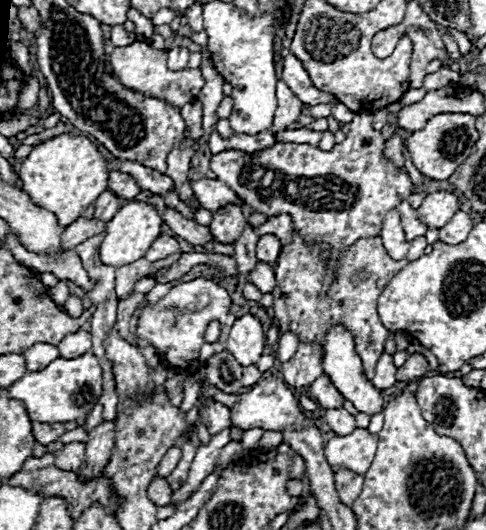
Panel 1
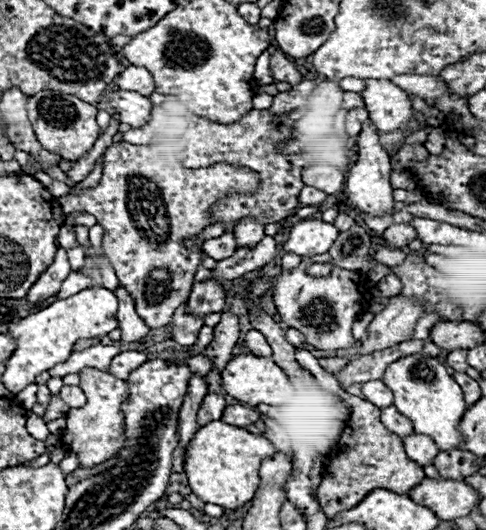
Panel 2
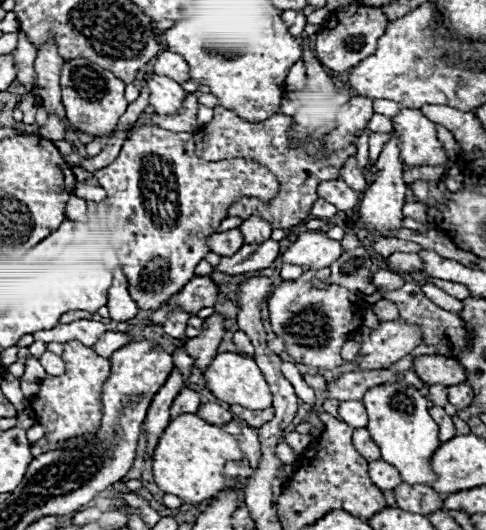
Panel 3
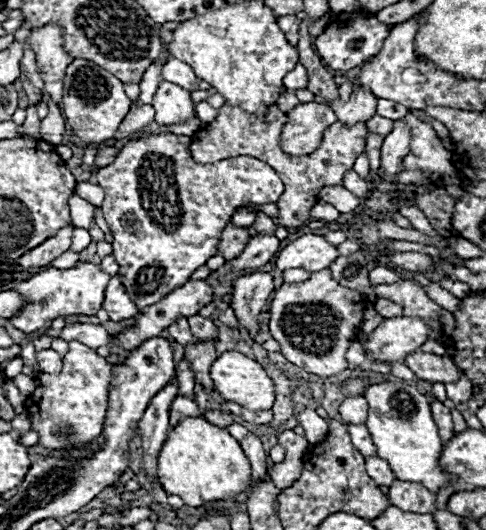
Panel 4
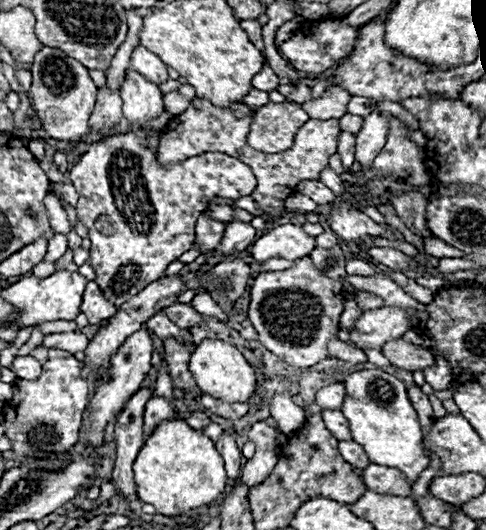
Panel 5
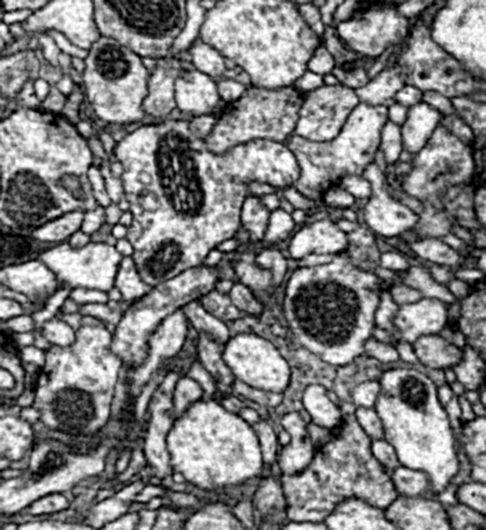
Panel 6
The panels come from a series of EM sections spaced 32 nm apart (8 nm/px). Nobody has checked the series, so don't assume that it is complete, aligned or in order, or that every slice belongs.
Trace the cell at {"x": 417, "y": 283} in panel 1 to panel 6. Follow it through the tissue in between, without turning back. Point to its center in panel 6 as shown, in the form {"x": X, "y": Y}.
{"x": 262, "y": 30}

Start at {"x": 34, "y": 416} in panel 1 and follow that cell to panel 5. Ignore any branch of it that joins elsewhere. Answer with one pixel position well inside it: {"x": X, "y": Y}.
{"x": 383, "y": 423}

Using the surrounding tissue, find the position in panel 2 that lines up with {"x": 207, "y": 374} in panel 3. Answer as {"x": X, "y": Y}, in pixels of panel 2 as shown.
{"x": 227, "y": 379}

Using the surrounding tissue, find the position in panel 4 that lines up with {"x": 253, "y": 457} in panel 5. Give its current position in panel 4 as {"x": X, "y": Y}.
{"x": 281, "y": 462}

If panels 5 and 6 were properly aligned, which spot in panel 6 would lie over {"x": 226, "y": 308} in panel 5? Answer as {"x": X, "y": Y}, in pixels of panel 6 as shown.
{"x": 261, "y": 302}

